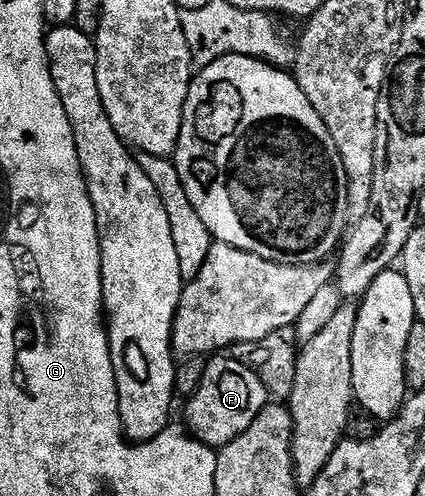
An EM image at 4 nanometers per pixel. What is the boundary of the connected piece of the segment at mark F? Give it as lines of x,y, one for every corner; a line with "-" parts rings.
213,356
206,362
209,363
201,374
201,383
185,410
184,425
188,433
198,438
204,446
220,448
235,440
235,436
247,432
255,416
270,405
271,399
263,380
259,380
259,376
255,376
255,372
239,360
231,356

